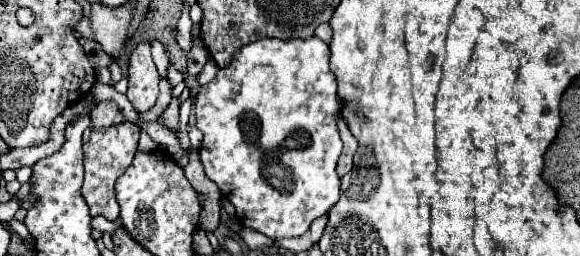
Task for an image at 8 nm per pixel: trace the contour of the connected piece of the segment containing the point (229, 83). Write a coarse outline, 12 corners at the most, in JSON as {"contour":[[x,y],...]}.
{"contour":[[318,37],[258,39],[200,87],[206,175],[298,237],[340,197]]}

